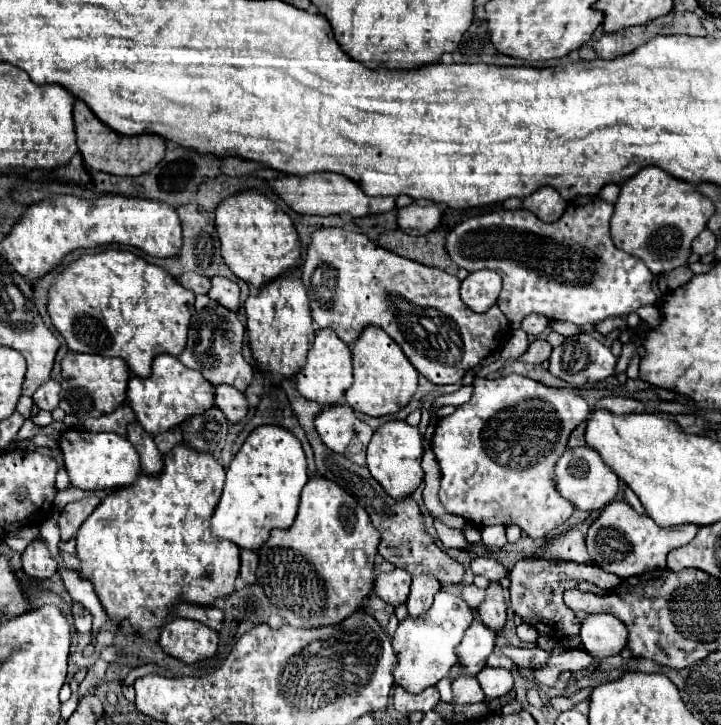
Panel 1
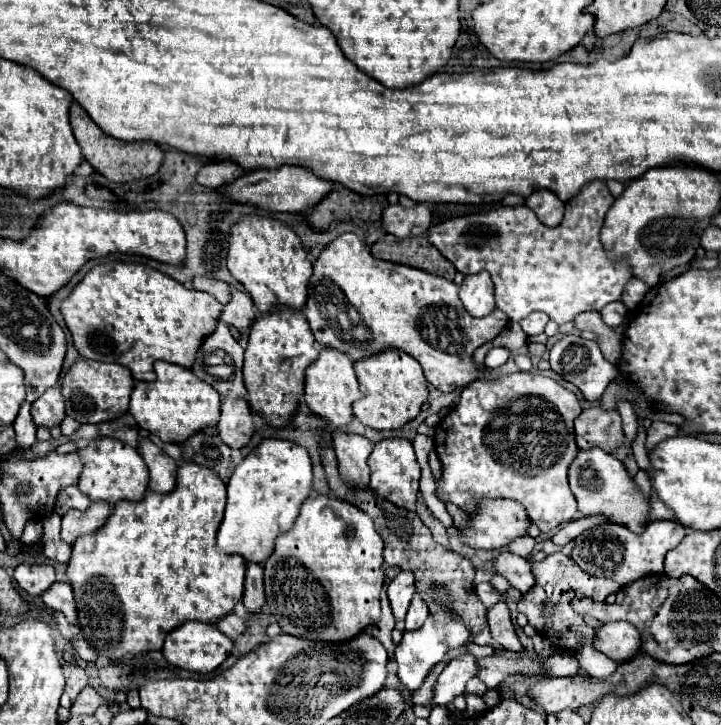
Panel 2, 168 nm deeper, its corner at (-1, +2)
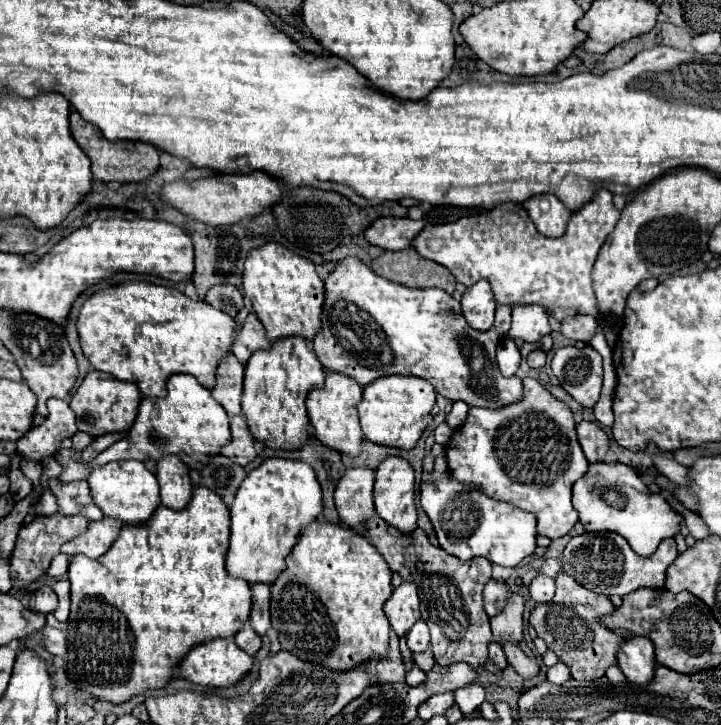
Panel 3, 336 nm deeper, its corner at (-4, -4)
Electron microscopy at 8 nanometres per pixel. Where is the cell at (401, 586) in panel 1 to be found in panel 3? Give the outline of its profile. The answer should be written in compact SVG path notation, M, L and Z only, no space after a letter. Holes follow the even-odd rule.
M402 582L394 588L392 596L384 606L386 618L398 636L404 636L414 622L420 618L420 600L414 582Z

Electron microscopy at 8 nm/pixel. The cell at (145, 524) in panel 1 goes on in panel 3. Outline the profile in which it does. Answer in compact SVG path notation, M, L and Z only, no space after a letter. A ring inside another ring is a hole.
M196 486L192 492L192 498L184 510L172 510L166 506L158 506L156 512L150 516L148 522L144 524L124 524L120 530L120 536L116 542L110 546L110 550L100 556L100 558L88 558L82 554L76 554L70 560L70 570L68 570L68 580L72 586L72 612L70 612L70 622L68 622L68 652L72 644L72 656L74 660L68 658L68 676L74 680L76 688L80 692L90 692L98 700L108 700L112 704L120 704L130 700L136 694L142 694L144 690L152 688L162 688L170 682L172 678L172 668L180 664L180 660L186 656L186 652L196 646L198 642L208 642L214 638L228 638L234 636L240 628L242 622L248 620L250 606L252 606L252 596L250 596L250 584L246 580L238 580L230 576L224 568L224 558L226 558L226 548L228 548L228 536L230 536L230 514L228 506L220 496L214 494L214 490L206 486Z

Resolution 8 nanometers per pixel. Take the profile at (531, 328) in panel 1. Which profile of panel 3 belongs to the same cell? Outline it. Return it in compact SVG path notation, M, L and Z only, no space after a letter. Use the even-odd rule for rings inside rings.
M514 306L512 308L512 328L510 338L522 338L524 342L538 342L542 336L550 334L548 314L542 306Z

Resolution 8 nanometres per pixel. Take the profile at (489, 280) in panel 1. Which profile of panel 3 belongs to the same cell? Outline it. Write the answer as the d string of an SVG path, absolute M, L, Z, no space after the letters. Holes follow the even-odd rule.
M480 280L466 288L462 296L462 312L474 330L488 330L494 324L496 300L490 290L490 282Z

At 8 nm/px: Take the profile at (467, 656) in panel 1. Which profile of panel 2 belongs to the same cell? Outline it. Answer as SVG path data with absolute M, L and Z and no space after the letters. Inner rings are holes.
M461 656L453 660L437 678L433 686L433 706L447 706L455 696L463 694L469 678L477 674L477 664L473 656Z

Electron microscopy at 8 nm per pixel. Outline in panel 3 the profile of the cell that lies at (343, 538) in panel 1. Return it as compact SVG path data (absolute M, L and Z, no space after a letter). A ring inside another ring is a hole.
M324 518L310 522L290 556L286 556L286 570L270 584L272 626L280 634L282 648L294 652L302 660L310 660L334 670L354 668L372 656L384 656L390 634L390 624L384 616L384 602L392 594L390 578L392 572L386 560L366 536L342 522L328 522Z

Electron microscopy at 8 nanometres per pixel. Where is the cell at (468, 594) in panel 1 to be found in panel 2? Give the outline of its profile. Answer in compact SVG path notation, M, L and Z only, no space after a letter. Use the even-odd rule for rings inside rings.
M483 582L483 584L477 584L477 596L479 596L479 600L483 602L483 606L487 606L487 608L491 608L495 602L499 602L501 598L503 598L503 594L499 592L499 590L495 590L489 582Z

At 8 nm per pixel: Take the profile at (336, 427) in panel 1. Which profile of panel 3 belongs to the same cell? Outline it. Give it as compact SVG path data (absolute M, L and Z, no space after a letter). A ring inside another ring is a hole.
M368 466L346 468L334 492L340 520L346 522L348 526L354 526L358 532L364 532L364 522L370 516L374 516L372 484L374 484L372 468Z

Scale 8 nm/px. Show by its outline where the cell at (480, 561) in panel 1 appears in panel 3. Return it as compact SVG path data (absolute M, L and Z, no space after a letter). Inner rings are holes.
M538 574L532 584L530 584L530 598L534 602L550 602L552 596L554 596L554 580L544 576L544 574Z

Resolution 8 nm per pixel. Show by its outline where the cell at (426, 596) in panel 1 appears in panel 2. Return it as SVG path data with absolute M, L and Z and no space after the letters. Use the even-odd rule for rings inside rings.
M415 594L413 600L411 600L411 606L409 606L409 612L407 612L407 618L405 618L405 630L419 630L419 626L423 626L423 622L427 620L427 616L429 616L427 606L423 604L421 596Z

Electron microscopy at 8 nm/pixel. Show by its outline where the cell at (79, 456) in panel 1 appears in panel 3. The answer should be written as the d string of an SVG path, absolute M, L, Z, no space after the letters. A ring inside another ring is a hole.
M118 460L98 466L90 472L88 484L94 504L102 510L102 514L108 518L116 518L124 524L142 524L152 516L156 506L160 506L156 476L140 460Z

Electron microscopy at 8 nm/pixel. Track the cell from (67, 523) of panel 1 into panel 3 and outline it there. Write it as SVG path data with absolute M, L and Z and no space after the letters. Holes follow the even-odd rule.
M104 516L98 522L88 522L86 532L66 542L62 546L62 552L70 556L86 554L90 558L98 558L112 546L112 542L118 538L118 532L120 532L120 522Z

